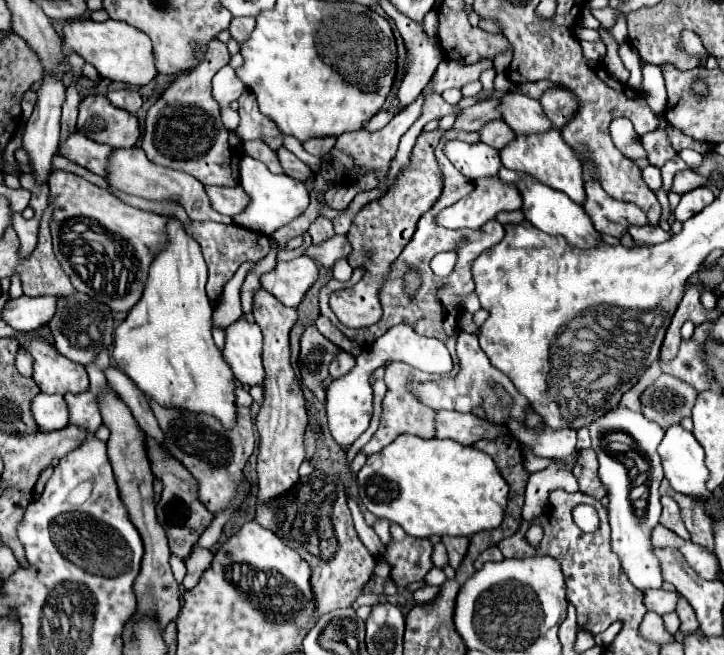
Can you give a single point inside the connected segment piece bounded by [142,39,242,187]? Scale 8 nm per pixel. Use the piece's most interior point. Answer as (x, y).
(183, 131)

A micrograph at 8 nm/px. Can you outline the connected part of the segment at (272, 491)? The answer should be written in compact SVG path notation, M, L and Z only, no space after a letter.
M260 289L254 297L254 317L264 335L264 403L256 415L258 441L258 497L270 501L288 491L298 481L298 467L304 461L304 429L308 423L306 399L302 395L300 381L290 365L290 329L294 327L298 313L292 307L284 307L274 295Z

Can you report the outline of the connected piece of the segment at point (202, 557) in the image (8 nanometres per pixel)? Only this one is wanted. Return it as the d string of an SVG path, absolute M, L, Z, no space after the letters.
M194 547L194 551L188 555L188 559L186 559L184 563L186 563L186 567L188 567L188 573L186 573L182 585L184 585L186 589L192 589L192 587L198 583L200 575L210 567L210 563L212 563L212 553L210 553L208 549Z

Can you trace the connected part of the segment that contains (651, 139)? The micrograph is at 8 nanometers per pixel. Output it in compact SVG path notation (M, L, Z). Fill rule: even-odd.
M658 129L644 135L642 145L648 151L650 165L656 165L656 167L662 167L666 161L670 161L676 155L672 145L668 143L668 135L664 135L664 131L658 131Z

